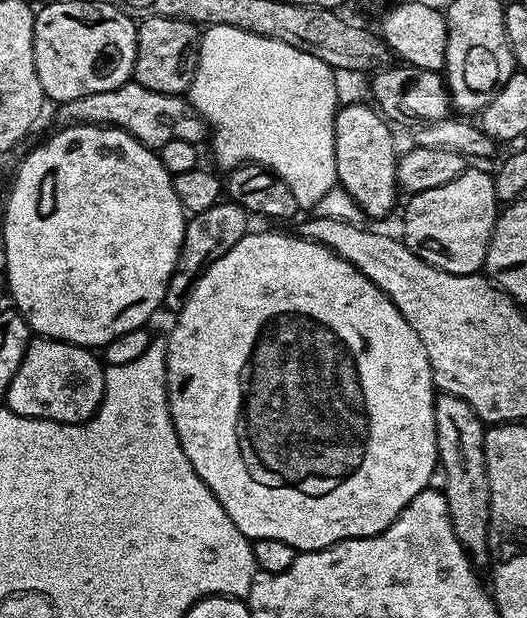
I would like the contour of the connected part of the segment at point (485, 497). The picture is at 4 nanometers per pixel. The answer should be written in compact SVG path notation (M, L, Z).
M437 393L434 404L436 425L436 456L446 468L447 485L443 496L448 501L452 531L468 553L473 563L487 563L488 533L490 532L490 480L488 461L484 451L485 423L481 422L474 408L453 394Z

